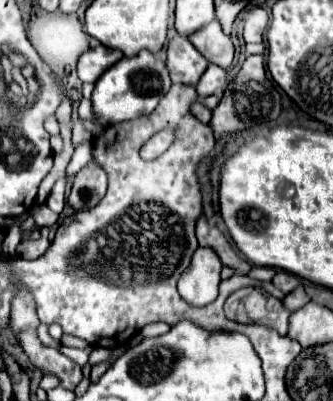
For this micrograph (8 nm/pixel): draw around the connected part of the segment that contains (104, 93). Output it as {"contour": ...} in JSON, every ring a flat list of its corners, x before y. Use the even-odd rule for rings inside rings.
{"contour":[[141,50,141,54,133,58,121,58,115,66,111,66,111,70,107,70,107,74,103,74,99,82,95,82,95,90,91,96,95,120,107,128,117,122,151,114,161,96,171,88,171,78,167,78,167,68,163,66,163,62,163,58]]}

